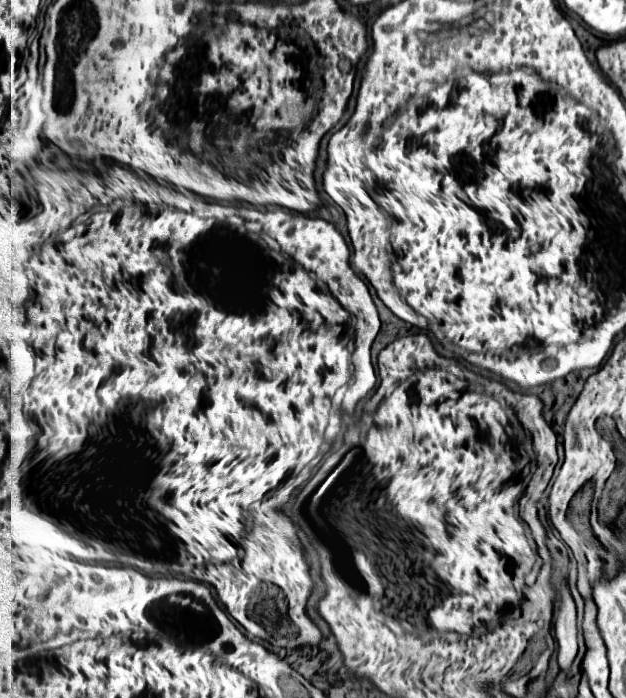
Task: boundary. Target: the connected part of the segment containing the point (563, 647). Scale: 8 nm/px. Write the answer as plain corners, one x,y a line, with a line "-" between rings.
560,584
562,608
554,622
554,634
558,640
558,664
562,672
570,672
570,666
578,654
577,610
572,594
564,584

